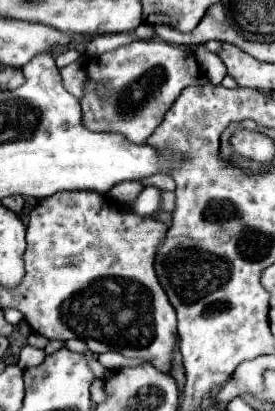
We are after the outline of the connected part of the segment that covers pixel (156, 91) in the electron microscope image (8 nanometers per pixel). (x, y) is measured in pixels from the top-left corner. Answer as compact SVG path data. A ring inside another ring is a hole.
M137 40L87 62L89 84L81 100L83 122L93 130L123 132L131 142L145 142L165 112L187 86L203 84L197 54L193 48L167 44L163 40ZM97 82L107 82L109 98L101 100L95 92Z

